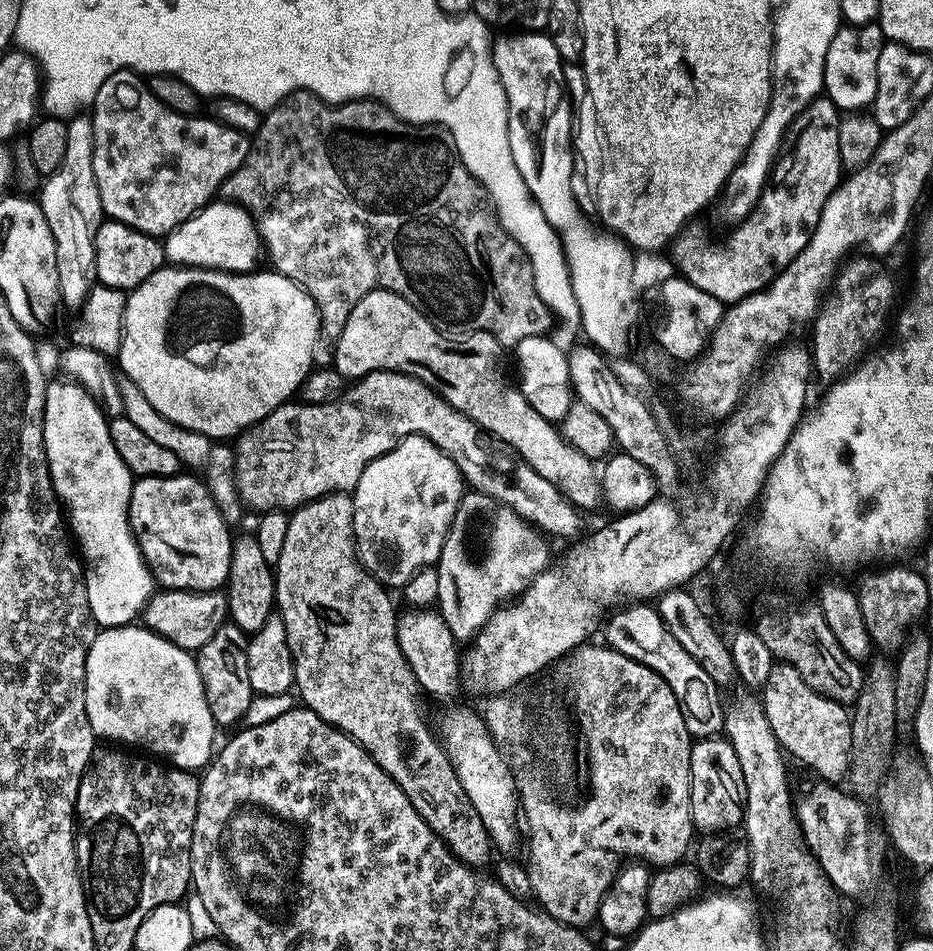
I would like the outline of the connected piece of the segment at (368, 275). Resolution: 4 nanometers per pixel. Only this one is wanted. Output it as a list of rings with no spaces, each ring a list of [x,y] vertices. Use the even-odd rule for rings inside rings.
[[[292,92],[281,104],[267,109],[259,130],[251,137],[242,166],[223,183],[219,195],[251,212],[267,255],[268,252],[270,254],[273,269],[304,288],[306,294],[310,294],[320,311],[320,339],[325,345],[335,345],[342,334],[346,318],[350,318],[350,310],[354,310],[354,306],[362,302],[366,294],[379,288],[406,298],[406,302],[410,302],[425,316],[441,325],[461,324],[464,330],[489,332],[501,346],[515,346],[524,338],[545,335],[549,331],[547,328],[554,324],[552,313],[548,311],[542,298],[538,298],[538,290],[534,290],[534,274],[528,256],[522,246],[518,246],[518,242],[514,242],[512,235],[500,225],[496,210],[488,199],[488,191],[474,179],[470,170],[466,170],[454,138],[445,128],[439,126],[410,124],[407,120],[399,120],[389,108],[377,101],[365,98],[329,104],[313,92]]]

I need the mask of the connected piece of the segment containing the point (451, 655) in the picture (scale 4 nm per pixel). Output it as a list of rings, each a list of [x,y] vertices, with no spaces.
[[[413,607],[408,612],[401,611],[396,622],[396,637],[398,638],[398,646],[402,650],[402,654],[406,658],[406,662],[410,666],[410,670],[414,674],[417,685],[421,689],[436,696],[452,696],[456,692],[456,672],[461,671],[461,666],[456,661],[458,648],[454,643],[454,637],[450,626],[446,626],[446,622],[440,617],[439,611],[433,610],[431,607]]]

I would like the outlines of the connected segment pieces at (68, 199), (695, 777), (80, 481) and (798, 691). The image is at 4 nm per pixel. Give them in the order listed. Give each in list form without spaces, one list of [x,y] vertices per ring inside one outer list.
[[[77,114],[67,121],[66,155],[62,166],[54,170],[44,181],[44,189],[38,195],[42,214],[50,222],[50,234],[54,234],[58,286],[63,307],[83,309],[88,293],[97,283],[96,235],[106,217],[102,210],[102,198],[98,198],[98,182],[94,182],[94,126],[87,115]]]
[[[700,738],[690,754],[690,806],[692,823],[704,832],[724,832],[744,824],[744,775],[738,766],[738,754],[726,738]]]
[[[49,383],[44,390],[44,449],[48,459],[48,473],[52,479],[52,488],[66,513],[66,520],[74,540],[76,535],[75,543],[82,557],[86,598],[92,611],[93,621],[101,629],[123,628],[131,625],[135,621],[132,619],[135,616],[137,619],[143,613],[144,605],[154,591],[152,573],[144,562],[140,547],[136,545],[128,521],[134,477],[126,462],[122,462],[118,450],[114,450],[114,442],[110,438],[108,429],[109,417],[100,411],[92,395],[81,384],[63,383]]]
[[[776,662],[770,670],[763,689],[762,707],[770,722],[770,730],[789,757],[801,760],[817,772],[821,781],[839,785],[849,775],[851,766],[851,715],[843,704],[818,694],[806,682],[794,666]]]

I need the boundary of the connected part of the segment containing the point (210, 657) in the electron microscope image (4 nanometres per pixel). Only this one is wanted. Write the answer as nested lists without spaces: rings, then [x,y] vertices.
[[[226,622],[195,653],[196,665],[204,683],[204,697],[210,706],[217,725],[243,721],[253,698],[253,690],[248,677],[248,650],[244,643],[246,633],[237,624]]]

